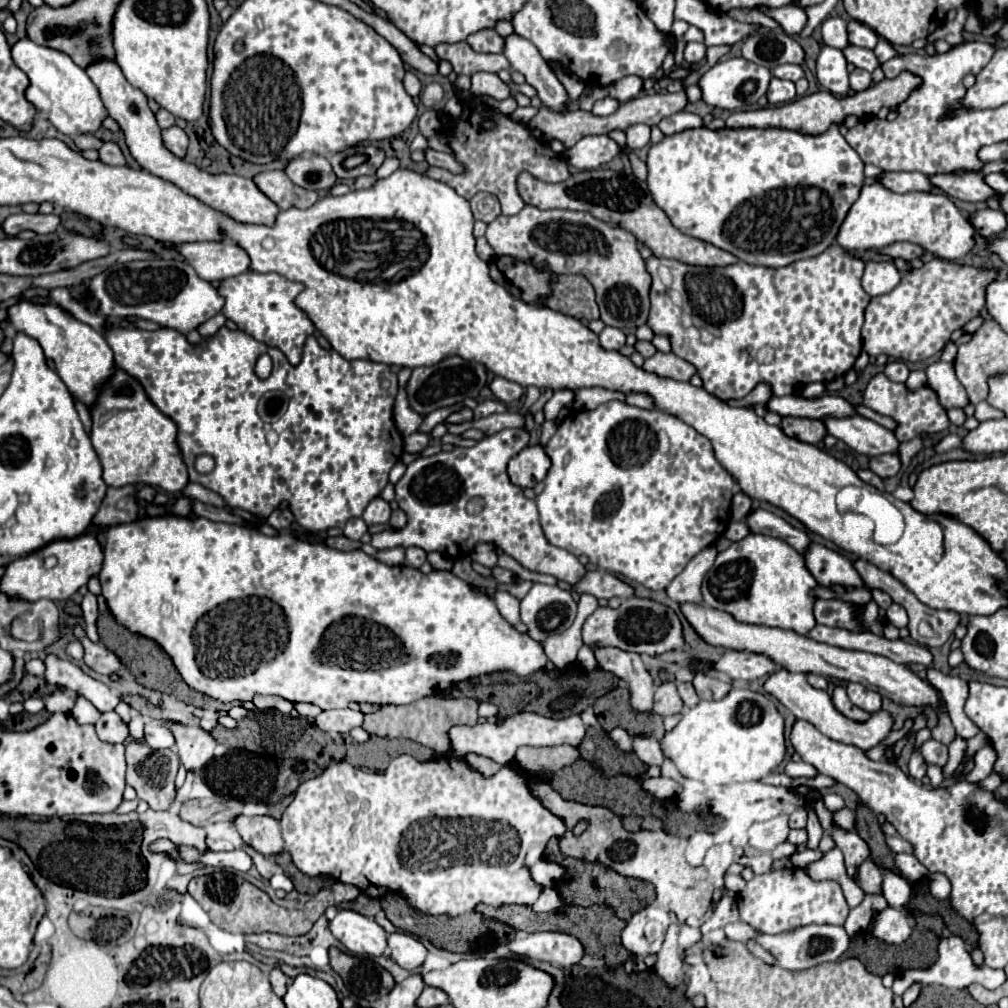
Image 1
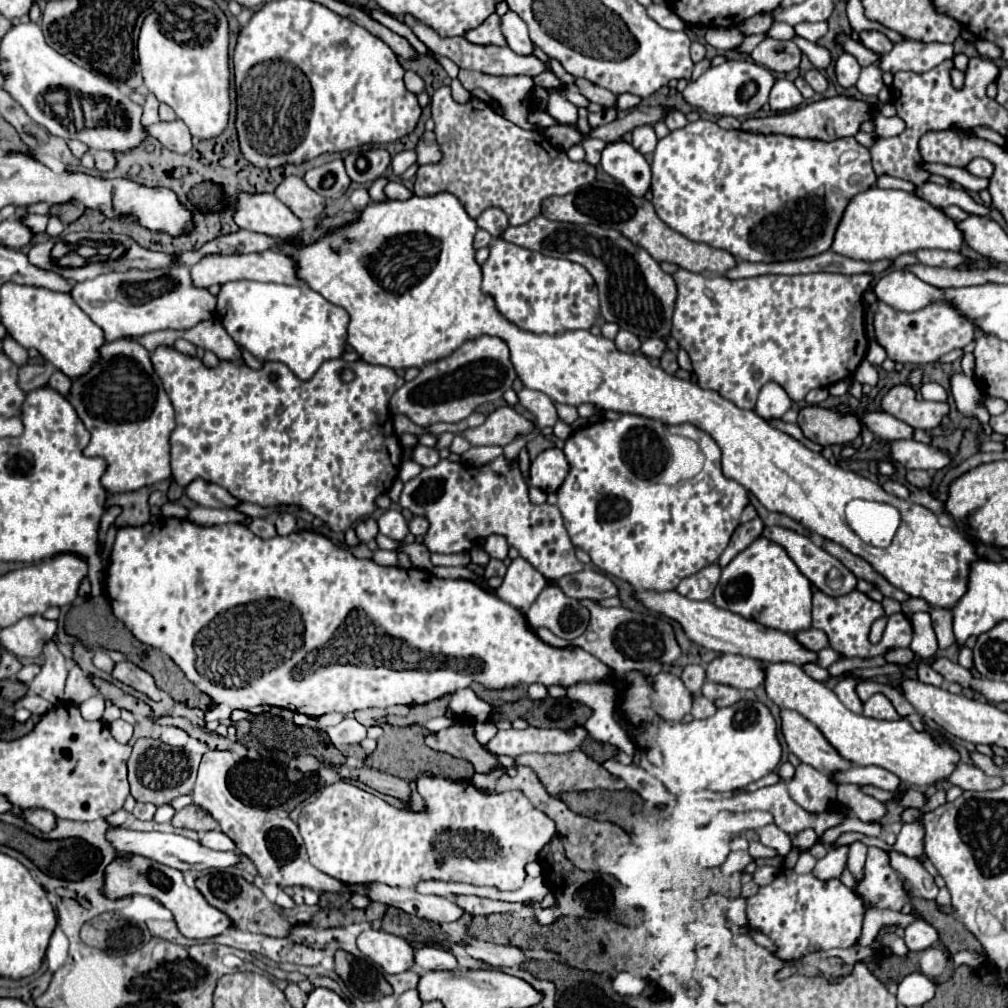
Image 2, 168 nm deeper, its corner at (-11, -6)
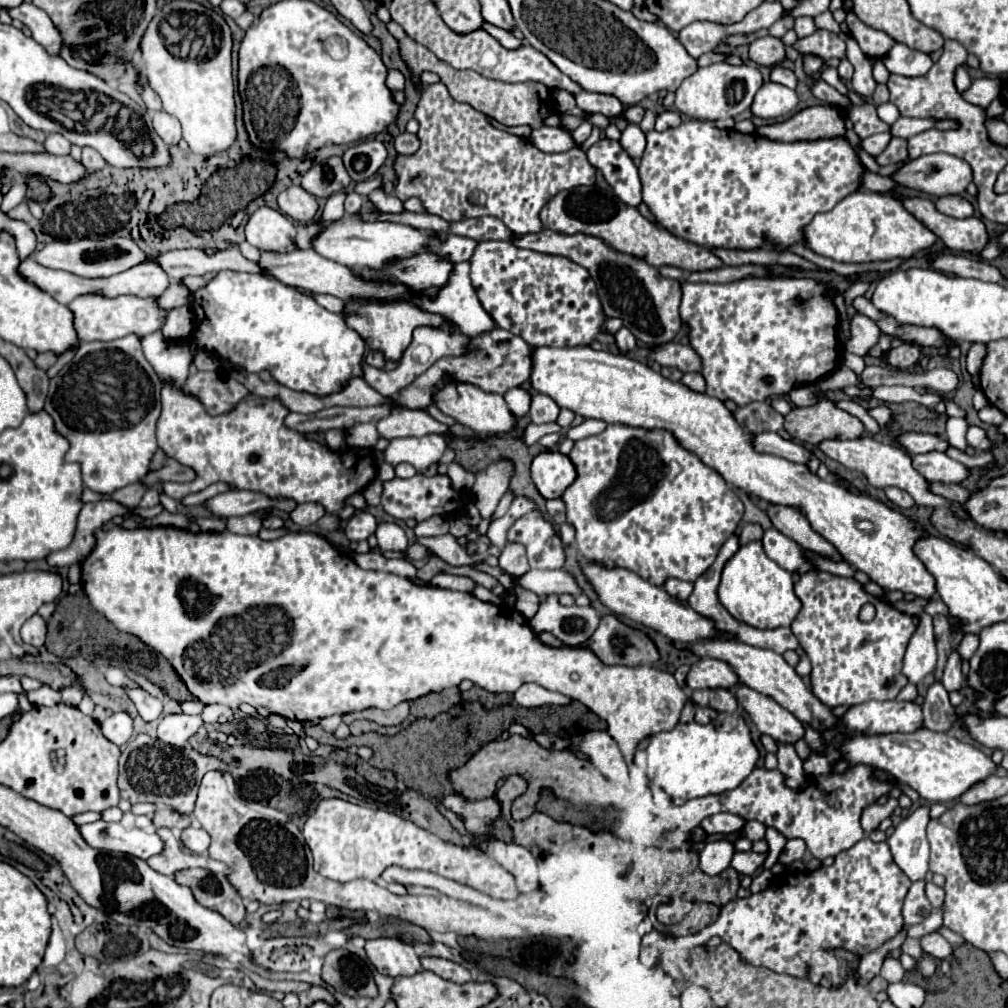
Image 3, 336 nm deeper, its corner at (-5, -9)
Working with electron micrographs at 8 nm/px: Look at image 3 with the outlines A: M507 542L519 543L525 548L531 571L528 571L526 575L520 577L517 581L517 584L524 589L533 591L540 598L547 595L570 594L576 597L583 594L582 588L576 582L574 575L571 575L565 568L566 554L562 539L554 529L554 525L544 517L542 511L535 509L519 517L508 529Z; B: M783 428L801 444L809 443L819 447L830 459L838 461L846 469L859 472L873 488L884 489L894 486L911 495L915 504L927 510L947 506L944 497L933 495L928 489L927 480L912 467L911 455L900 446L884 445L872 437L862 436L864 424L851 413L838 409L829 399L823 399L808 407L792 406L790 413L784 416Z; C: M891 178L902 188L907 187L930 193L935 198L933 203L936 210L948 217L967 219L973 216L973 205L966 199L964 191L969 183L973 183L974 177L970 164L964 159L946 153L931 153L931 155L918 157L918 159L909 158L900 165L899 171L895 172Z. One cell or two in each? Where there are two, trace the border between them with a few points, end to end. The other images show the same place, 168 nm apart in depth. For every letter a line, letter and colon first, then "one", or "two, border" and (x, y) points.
A: two, border (564, 568), (547, 569), (531, 569)
B: two, border (861, 436), (850, 439), (827, 439), (817, 446)
C: two, border (963, 195), (961, 193), (944, 194), (935, 198)

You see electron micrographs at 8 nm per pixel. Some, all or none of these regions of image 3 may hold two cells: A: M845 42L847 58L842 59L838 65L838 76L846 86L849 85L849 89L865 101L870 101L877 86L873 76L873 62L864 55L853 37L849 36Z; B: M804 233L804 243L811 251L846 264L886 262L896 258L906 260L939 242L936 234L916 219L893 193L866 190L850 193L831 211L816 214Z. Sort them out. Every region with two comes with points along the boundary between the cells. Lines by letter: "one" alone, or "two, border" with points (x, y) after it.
A: two, border (847, 57), (847, 60), (853, 67), (852, 76), (848, 81), (849, 84)
B: one

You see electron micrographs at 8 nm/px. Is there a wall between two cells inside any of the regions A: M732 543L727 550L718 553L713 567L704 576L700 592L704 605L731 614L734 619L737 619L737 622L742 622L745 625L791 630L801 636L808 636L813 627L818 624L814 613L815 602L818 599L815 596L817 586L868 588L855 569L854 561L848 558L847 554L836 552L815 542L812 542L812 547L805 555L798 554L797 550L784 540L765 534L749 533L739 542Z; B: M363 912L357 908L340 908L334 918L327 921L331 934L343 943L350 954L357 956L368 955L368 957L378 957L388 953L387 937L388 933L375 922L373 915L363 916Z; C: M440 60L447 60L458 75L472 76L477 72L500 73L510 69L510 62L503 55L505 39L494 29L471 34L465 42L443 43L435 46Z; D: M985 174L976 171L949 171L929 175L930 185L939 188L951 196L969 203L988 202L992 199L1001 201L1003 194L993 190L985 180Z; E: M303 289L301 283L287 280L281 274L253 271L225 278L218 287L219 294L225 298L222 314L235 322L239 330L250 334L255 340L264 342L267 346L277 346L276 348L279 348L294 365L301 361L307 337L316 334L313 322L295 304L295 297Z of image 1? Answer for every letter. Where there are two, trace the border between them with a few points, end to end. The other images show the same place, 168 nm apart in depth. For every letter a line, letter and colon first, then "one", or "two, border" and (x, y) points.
A: two, border (804, 555), (806, 567), (820, 584)
B: one
C: two, border (465, 41), (478, 52), (501, 53)
D: one
E: one

